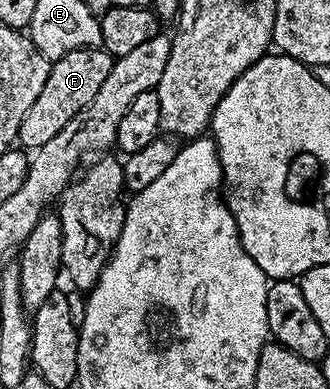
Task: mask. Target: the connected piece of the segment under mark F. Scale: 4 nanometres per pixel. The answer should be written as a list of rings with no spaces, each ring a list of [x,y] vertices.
[[[97,47],[77,49],[73,53],[65,53],[65,57],[54,60],[49,69],[49,77],[45,77],[45,86],[37,96],[37,101],[29,105],[29,113],[25,113],[25,121],[21,121],[18,142],[27,149],[37,149],[45,145],[45,141],[57,137],[93,97],[97,97],[97,89],[109,77],[109,69],[113,56],[107,50]]]

